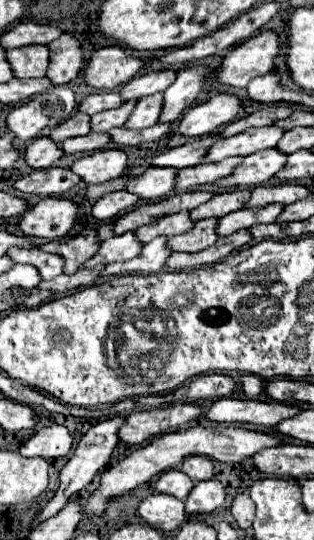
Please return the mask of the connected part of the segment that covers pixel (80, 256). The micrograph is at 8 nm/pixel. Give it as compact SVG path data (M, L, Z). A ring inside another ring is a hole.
M92 227L82 229L78 235L70 237L70 239L58 239L58 241L48 241L42 243L40 249L48 251L48 253L58 253L66 259L64 265L64 273L72 273L78 271L82 267L84 261L88 261L100 247L100 239L98 239L98 231Z

